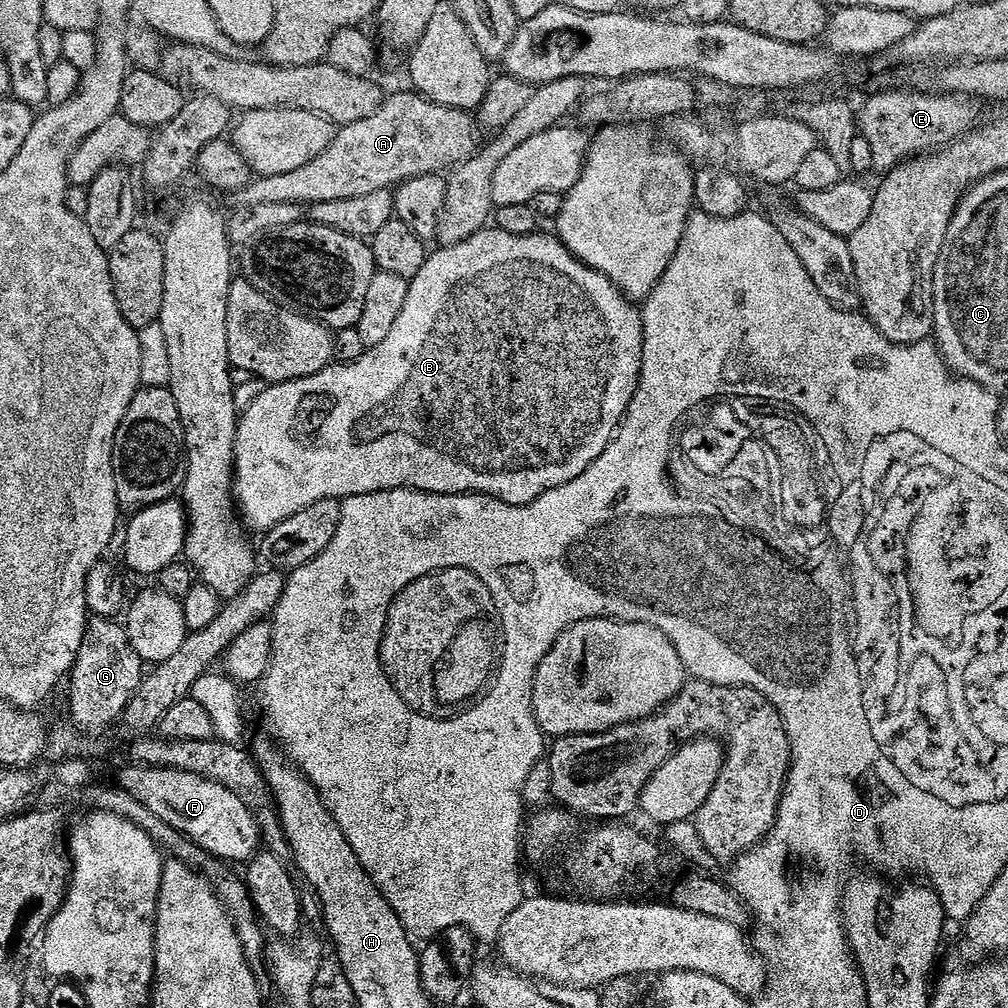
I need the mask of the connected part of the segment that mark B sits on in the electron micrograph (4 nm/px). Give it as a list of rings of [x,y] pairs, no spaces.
[[[488,226],[460,245],[440,246],[436,250],[429,255],[422,270],[411,277],[406,306],[402,306],[402,314],[398,314],[398,322],[394,322],[394,330],[390,330],[386,342],[371,349],[357,364],[336,362],[313,376],[272,384],[242,412],[236,430],[234,495],[243,523],[249,529],[257,528],[257,533],[263,534],[323,500],[343,501],[349,496],[390,492],[394,488],[410,488],[433,496],[491,496],[504,504],[523,508],[542,494],[581,476],[612,443],[640,387],[644,357],[641,309],[607,277],[577,260],[555,235],[519,236]]]

